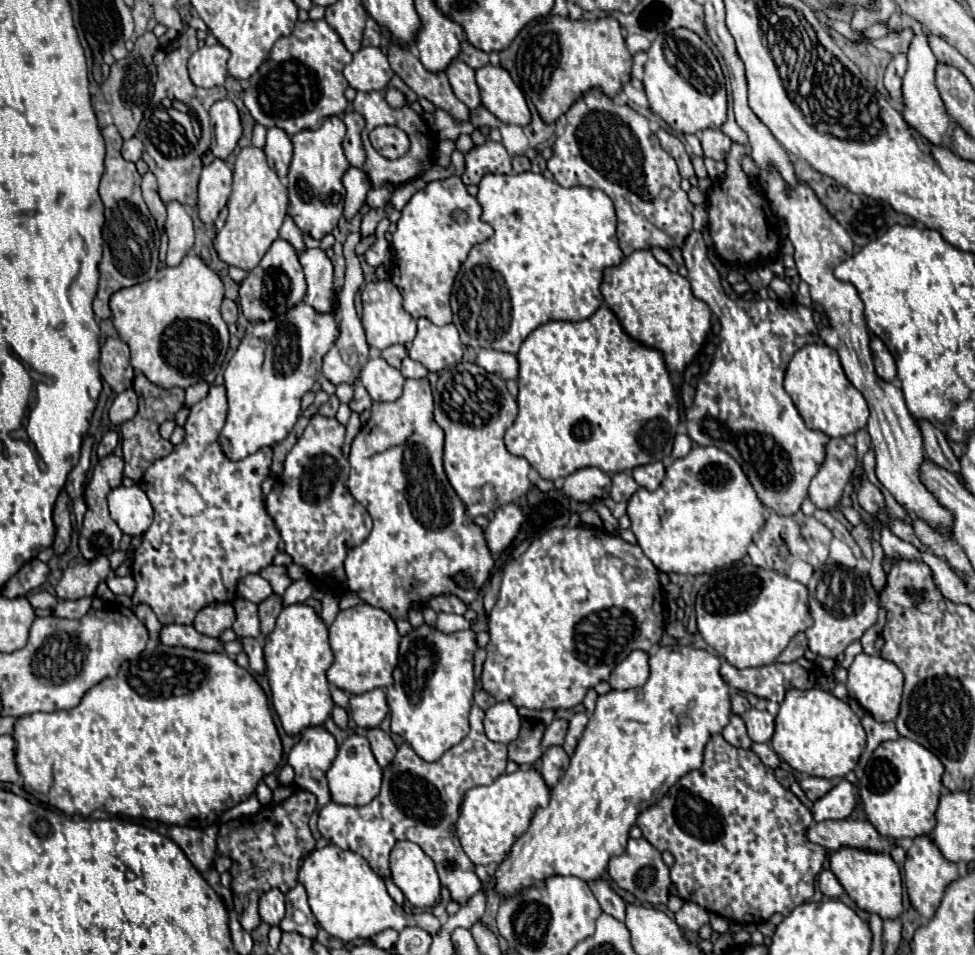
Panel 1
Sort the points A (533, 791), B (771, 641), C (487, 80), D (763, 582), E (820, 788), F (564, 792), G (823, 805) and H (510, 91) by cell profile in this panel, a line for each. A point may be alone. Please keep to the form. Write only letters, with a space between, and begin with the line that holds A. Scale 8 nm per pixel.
A
B D
C H
E
F
G

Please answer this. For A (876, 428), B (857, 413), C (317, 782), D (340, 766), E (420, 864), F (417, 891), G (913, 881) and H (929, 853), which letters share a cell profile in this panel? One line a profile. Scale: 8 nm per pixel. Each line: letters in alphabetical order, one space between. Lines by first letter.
A
B
C
D
E F
G H

